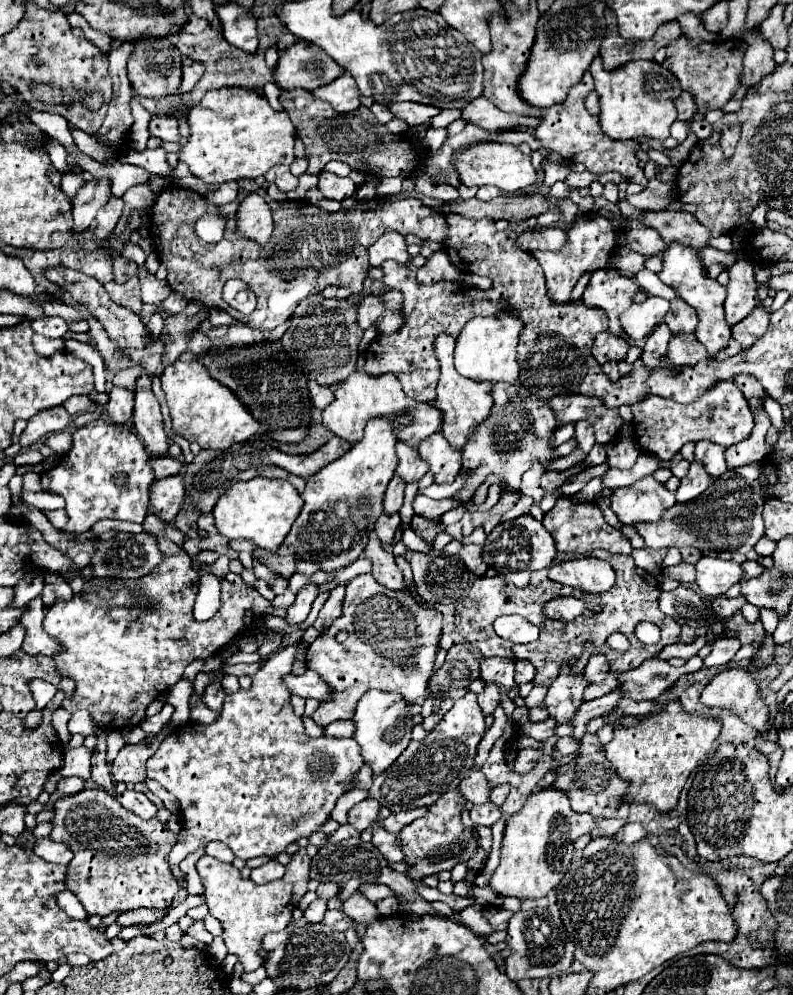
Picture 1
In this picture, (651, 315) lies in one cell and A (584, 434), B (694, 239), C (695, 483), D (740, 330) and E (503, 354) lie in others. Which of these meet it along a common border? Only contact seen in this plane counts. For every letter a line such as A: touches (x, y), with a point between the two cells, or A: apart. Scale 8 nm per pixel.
A: apart
B: apart
C: apart
D: apart
E: apart

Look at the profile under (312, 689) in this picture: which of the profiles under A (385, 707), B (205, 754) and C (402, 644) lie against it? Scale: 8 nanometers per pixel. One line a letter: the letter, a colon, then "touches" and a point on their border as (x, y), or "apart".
A: apart
B: touches (284, 684)
C: touches (324, 683)

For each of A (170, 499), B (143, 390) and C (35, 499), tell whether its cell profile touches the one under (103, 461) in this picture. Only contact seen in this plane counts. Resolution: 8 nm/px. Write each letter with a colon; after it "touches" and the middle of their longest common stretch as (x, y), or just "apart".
A: touches (148, 494)
B: touches (141, 442)
C: touches (57, 493)

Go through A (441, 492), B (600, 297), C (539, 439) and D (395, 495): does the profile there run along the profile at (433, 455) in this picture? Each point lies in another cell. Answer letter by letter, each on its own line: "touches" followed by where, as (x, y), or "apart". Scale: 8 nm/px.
A: touches (447, 483)
B: apart
C: touches (461, 461)
D: apart

